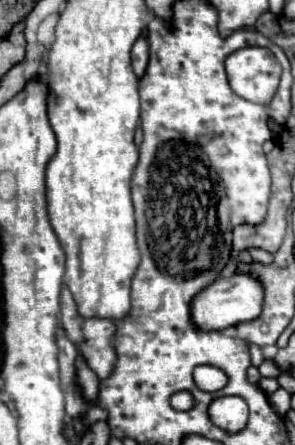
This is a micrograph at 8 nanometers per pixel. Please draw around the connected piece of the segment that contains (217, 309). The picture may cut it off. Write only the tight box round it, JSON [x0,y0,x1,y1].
[191,272,265,332]

